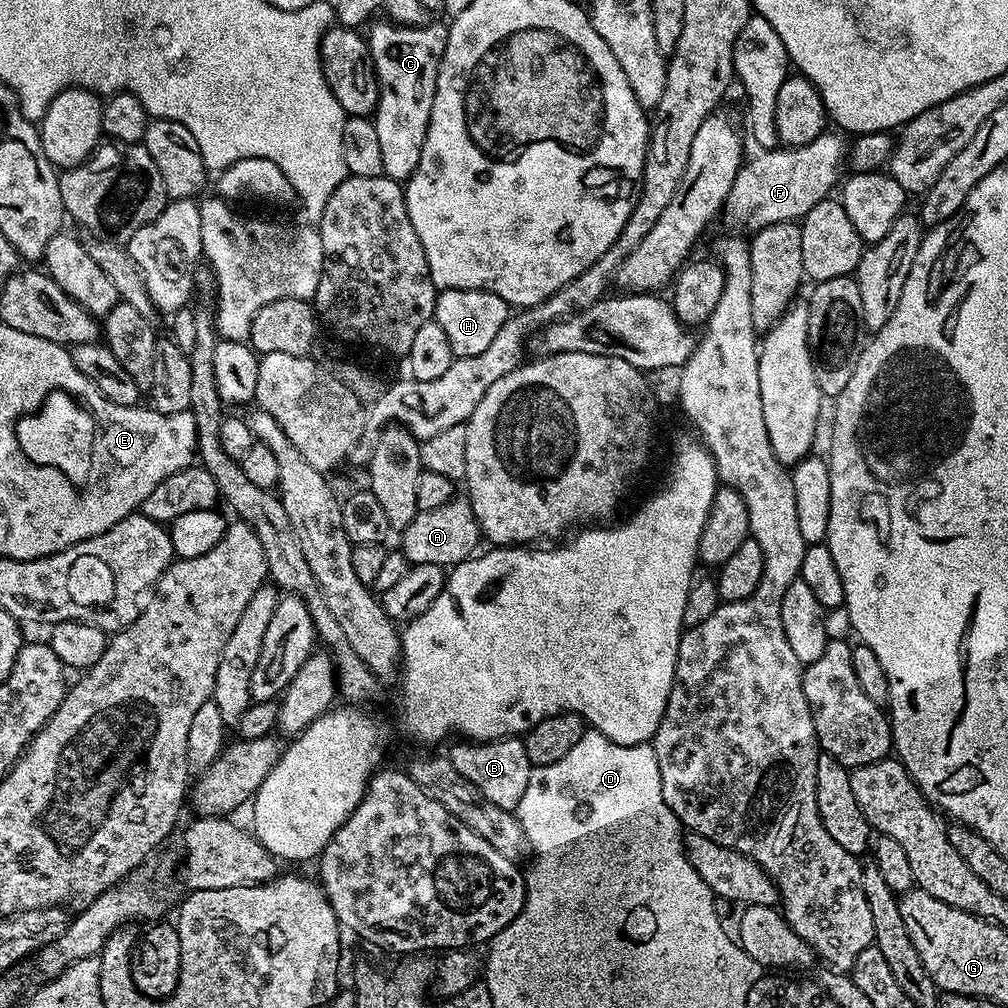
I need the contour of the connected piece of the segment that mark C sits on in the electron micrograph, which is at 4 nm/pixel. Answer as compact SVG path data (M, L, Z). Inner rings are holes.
M440 22L425 24L423 28L383 23L373 23L366 32L368 49L380 83L374 123L382 149L384 175L397 182L406 182L414 170L418 170L418 162L422 158L422 146L432 117L440 59L448 45L448 28Z

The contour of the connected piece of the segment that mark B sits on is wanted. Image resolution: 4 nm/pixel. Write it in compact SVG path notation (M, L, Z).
M508 736L505 740L486 740L483 742L456 742L446 752L448 760L466 778L466 782L474 782L482 794L486 794L494 806L502 806L502 810L515 813L518 802L522 802L522 793L530 783L530 774L534 765L526 758L526 746L523 739Z

